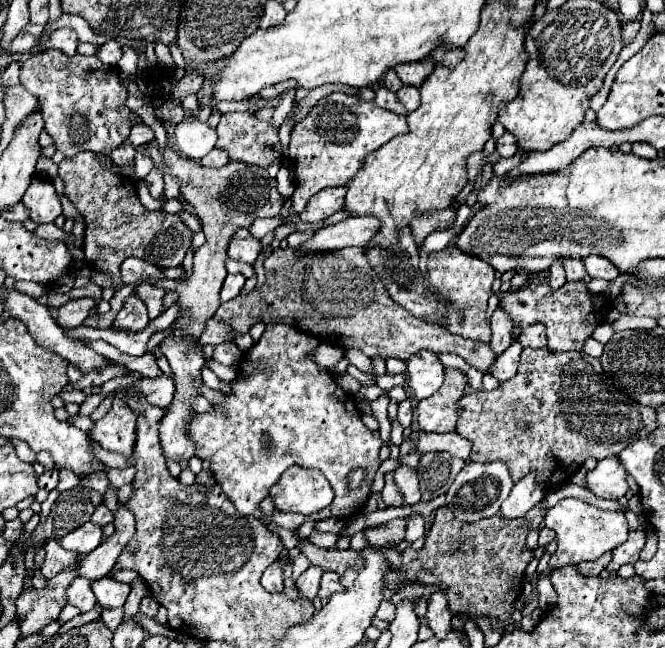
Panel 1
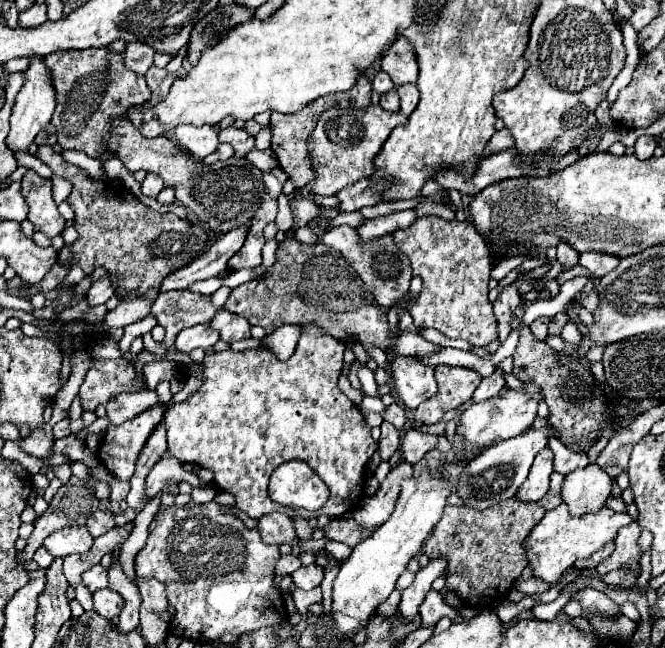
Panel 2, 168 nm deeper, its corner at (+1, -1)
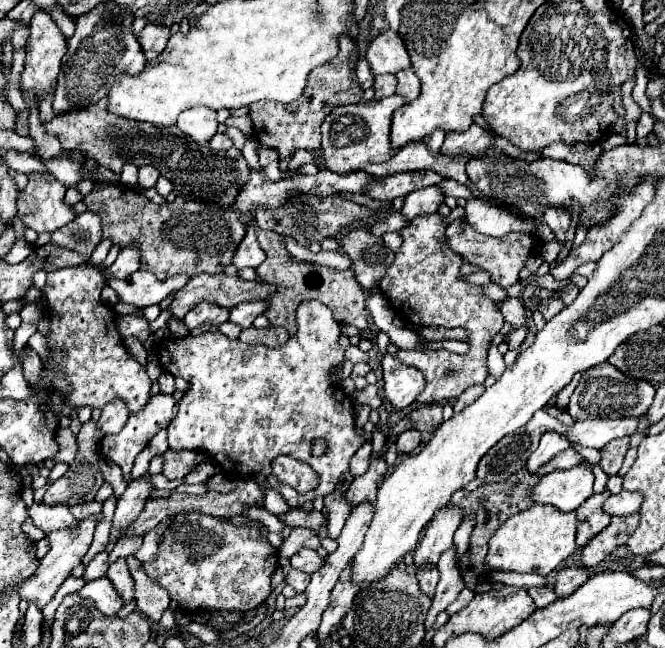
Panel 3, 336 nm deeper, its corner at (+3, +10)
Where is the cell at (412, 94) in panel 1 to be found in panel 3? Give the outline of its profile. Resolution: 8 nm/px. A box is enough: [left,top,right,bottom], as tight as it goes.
[394,68,420,102]

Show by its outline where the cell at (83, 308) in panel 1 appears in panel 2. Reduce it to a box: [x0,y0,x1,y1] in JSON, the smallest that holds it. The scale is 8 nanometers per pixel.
[86,277,114,307]

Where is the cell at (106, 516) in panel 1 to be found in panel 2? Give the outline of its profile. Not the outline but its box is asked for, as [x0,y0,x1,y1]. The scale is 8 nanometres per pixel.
[86,511,116,537]

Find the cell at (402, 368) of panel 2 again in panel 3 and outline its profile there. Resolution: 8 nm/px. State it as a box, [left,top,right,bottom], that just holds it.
[382,354,426,410]

